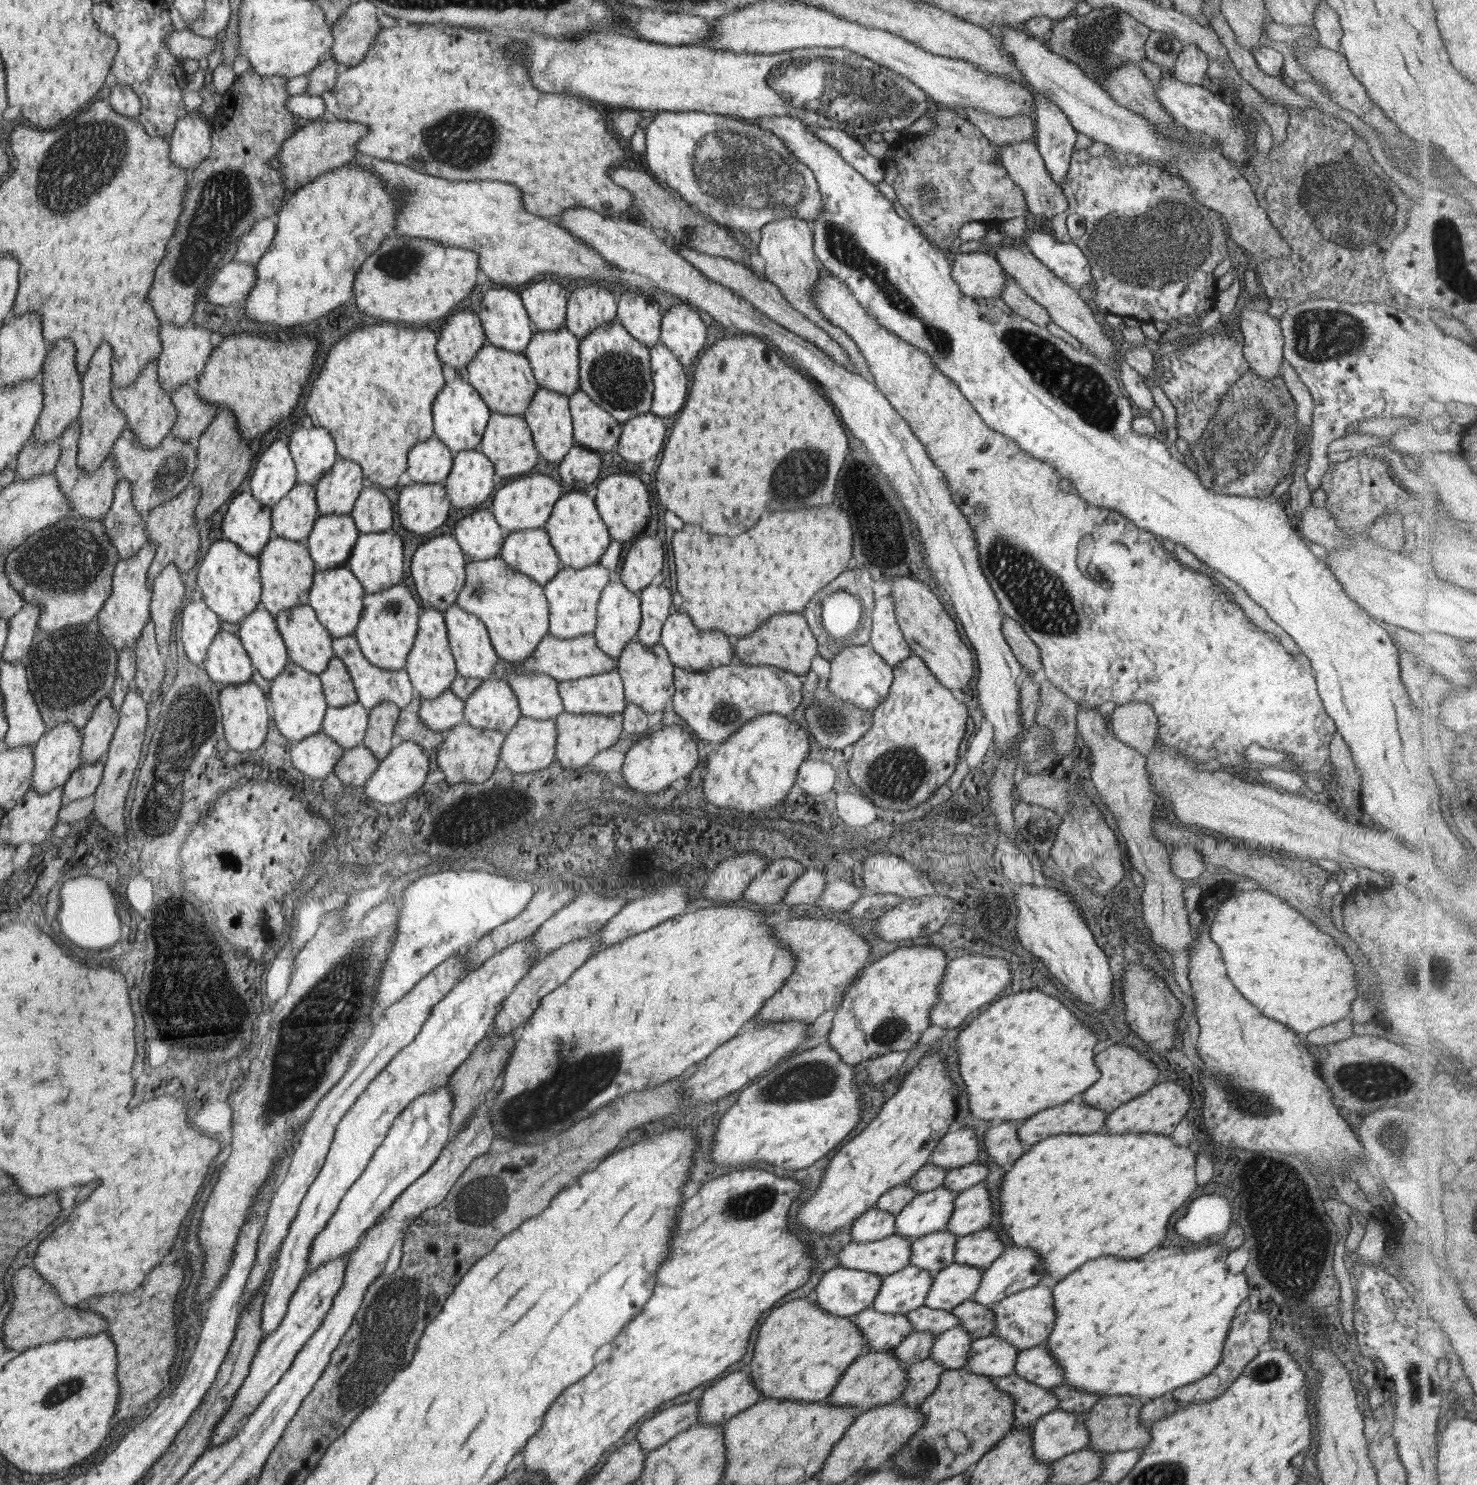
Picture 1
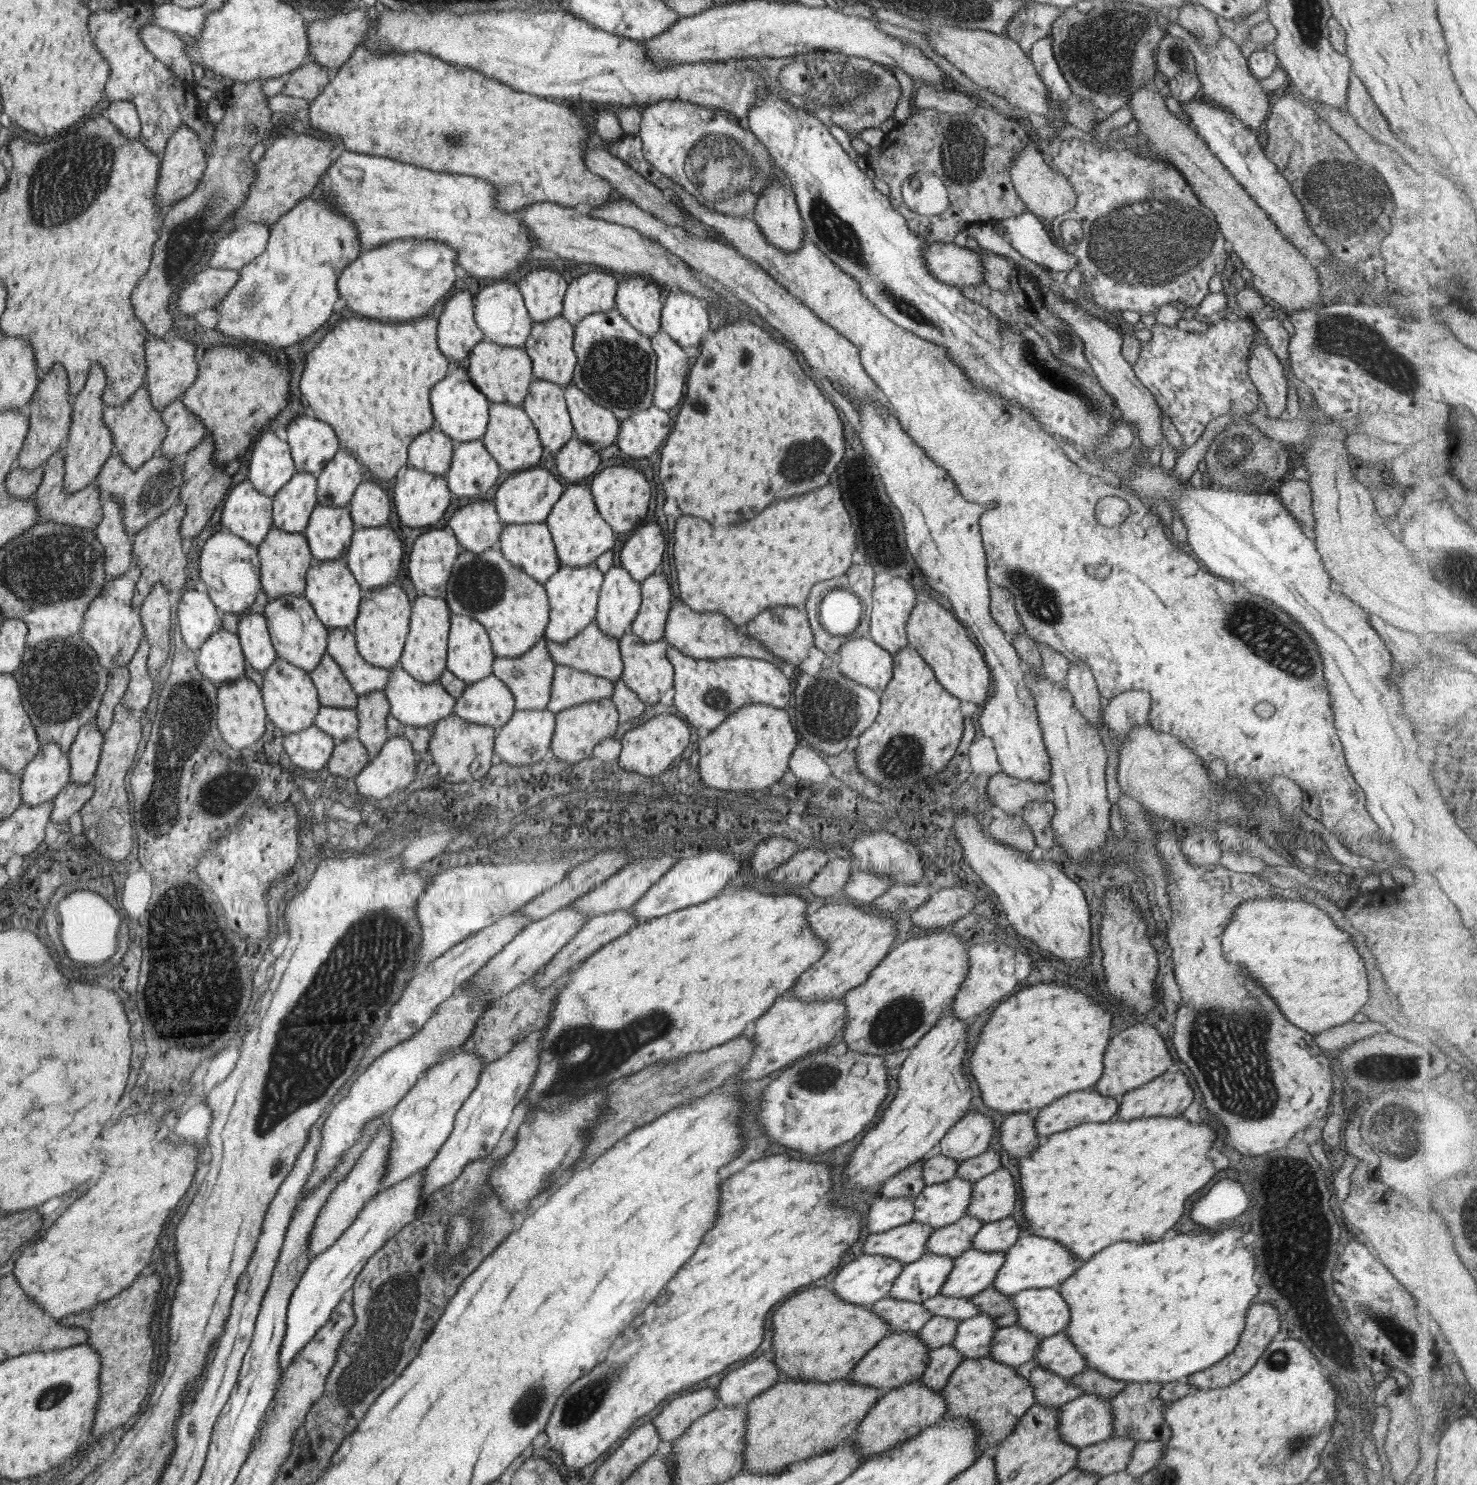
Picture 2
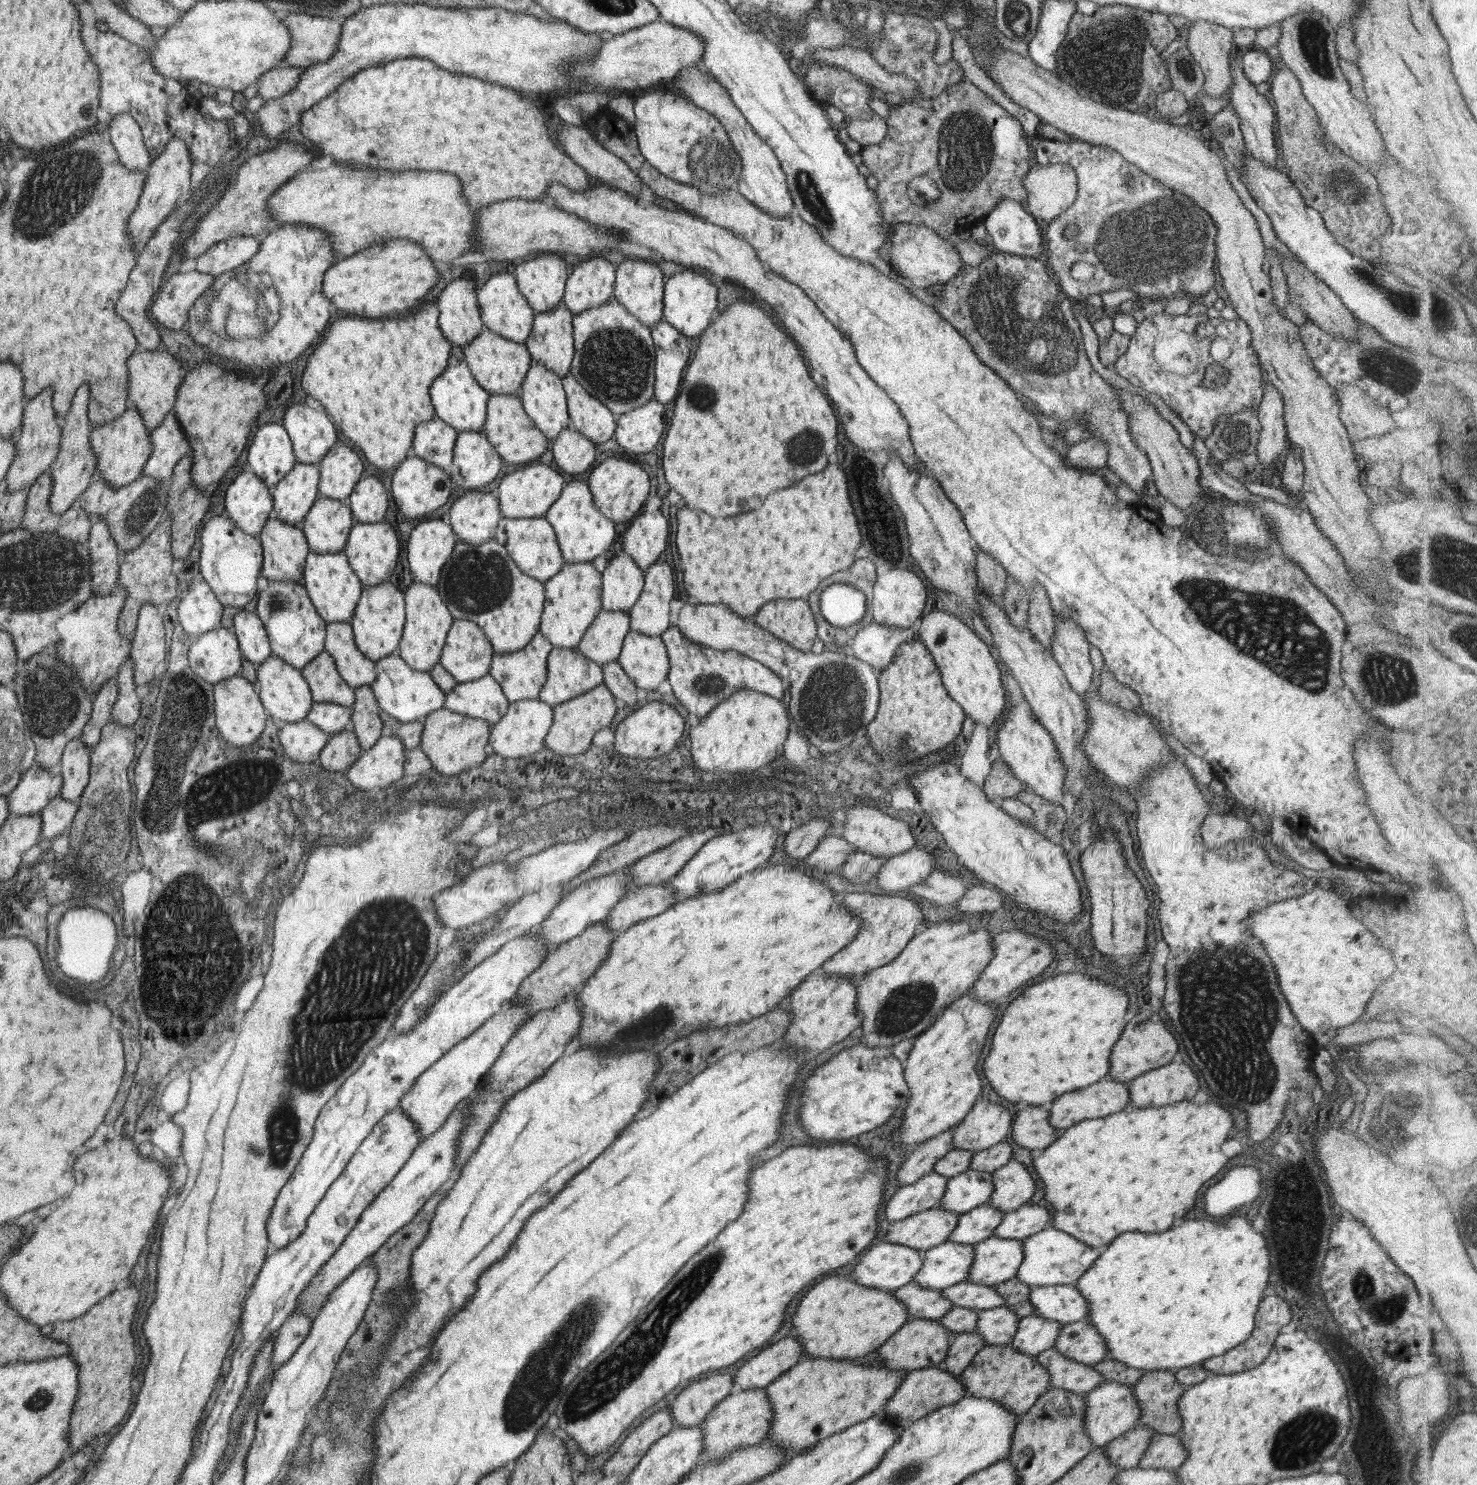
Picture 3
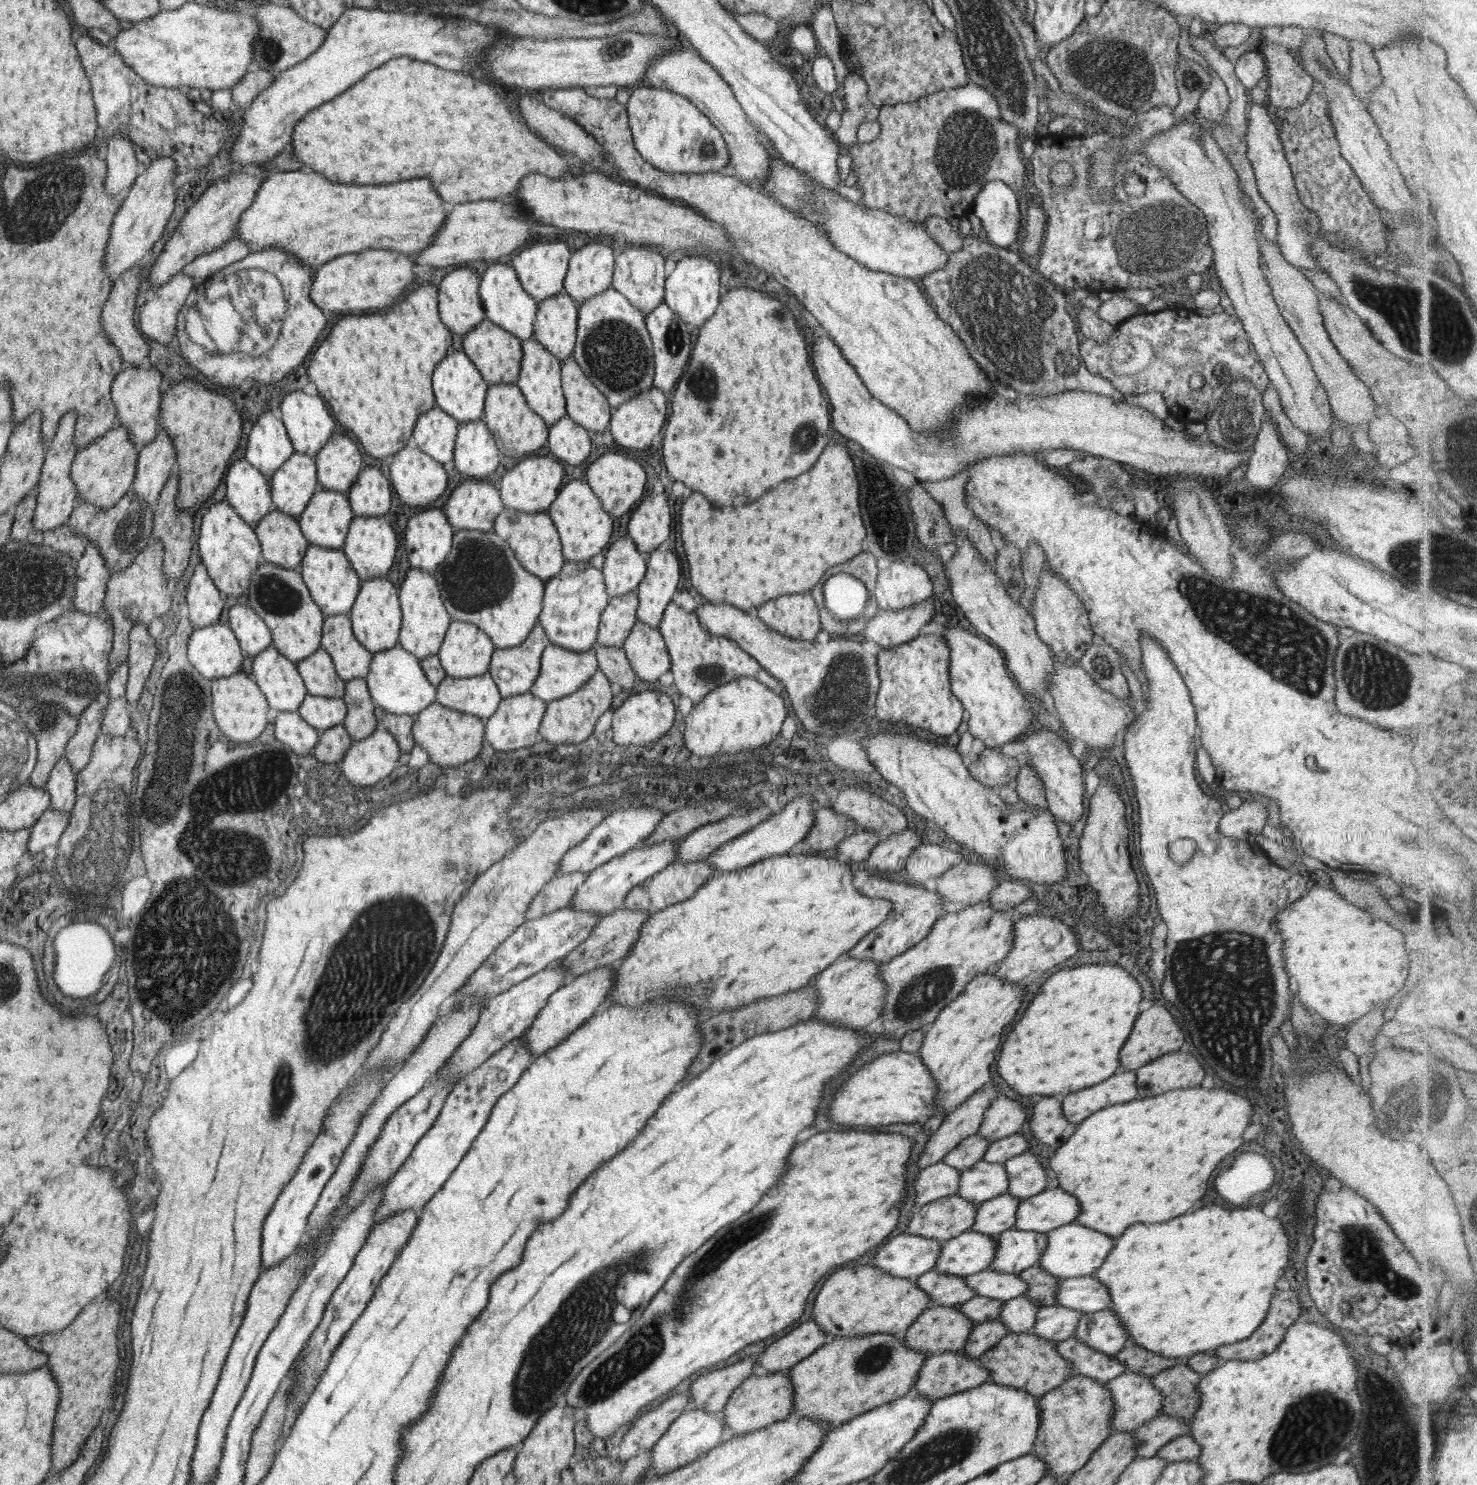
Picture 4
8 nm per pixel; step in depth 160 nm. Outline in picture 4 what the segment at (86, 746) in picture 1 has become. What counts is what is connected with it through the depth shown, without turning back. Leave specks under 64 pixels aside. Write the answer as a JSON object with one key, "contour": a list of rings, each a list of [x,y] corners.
{"contour":[[[64,756],[54,765],[44,788],[50,794],[48,809],[63,812],[69,812],[72,809],[76,798],[76,773]]]}

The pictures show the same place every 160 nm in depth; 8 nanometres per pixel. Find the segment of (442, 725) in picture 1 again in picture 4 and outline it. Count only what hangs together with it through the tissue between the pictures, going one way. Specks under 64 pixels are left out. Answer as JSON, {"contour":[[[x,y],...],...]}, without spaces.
{"contour":[[[400,646],[372,653],[370,668],[364,679],[368,682],[372,702],[385,713],[415,716],[436,700],[436,686],[428,681],[420,661]]]}

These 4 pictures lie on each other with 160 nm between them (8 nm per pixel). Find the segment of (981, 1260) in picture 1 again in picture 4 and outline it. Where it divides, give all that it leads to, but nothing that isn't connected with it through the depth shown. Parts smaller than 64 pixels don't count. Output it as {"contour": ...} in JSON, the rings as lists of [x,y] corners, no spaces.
{"contour":[[[1053,1184],[1039,1194],[1019,1201],[1011,1228],[1045,1234],[1073,1222],[1077,1213],[1077,1199]]]}

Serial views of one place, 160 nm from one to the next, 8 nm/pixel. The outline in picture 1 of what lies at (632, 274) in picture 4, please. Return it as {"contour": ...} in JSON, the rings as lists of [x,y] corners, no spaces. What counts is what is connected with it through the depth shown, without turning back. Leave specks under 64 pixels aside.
{"contour":[[[635,288],[625,291],[616,303],[619,324],[648,349],[658,341],[660,318],[656,296],[648,297]]]}

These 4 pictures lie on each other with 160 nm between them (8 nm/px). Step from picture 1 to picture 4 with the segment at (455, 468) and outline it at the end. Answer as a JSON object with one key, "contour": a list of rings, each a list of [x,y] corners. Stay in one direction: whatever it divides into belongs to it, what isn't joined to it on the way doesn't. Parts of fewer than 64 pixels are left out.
{"contour":[[[482,419],[461,423],[453,462],[463,478],[491,476],[499,462],[499,452]]]}

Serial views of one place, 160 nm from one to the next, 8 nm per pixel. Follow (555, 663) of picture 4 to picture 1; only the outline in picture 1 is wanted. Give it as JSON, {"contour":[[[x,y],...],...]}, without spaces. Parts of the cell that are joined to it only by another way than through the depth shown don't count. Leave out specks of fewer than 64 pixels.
{"contour":[[[616,666],[603,674],[558,682],[558,693],[569,714],[617,714],[626,703]]]}

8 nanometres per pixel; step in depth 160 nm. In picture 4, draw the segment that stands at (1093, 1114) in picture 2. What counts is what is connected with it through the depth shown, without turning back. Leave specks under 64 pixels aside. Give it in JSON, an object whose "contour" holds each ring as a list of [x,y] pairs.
{"contour":[[[1117,1070],[1097,1086],[1067,1093],[1059,1098],[1065,1120],[1075,1125],[1103,1107],[1123,1104],[1136,1099],[1136,1074],[1131,1070]]]}

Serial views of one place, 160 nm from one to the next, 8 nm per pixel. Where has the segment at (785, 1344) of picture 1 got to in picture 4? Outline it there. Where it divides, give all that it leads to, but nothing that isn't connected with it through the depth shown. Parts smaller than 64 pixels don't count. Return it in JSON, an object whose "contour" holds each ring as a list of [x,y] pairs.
{"contour":[[[870,1263],[852,1267],[842,1266],[837,1268],[821,1284],[813,1298],[811,1306],[811,1319],[817,1326],[827,1334],[827,1338],[842,1336],[851,1338],[852,1336],[865,1336],[866,1334],[894,1334],[897,1338],[903,1338],[906,1328],[921,1314],[921,1311],[930,1307],[928,1296],[918,1289],[914,1284],[914,1279],[899,1278],[889,1276],[882,1272],[880,1268],[871,1266]]]}

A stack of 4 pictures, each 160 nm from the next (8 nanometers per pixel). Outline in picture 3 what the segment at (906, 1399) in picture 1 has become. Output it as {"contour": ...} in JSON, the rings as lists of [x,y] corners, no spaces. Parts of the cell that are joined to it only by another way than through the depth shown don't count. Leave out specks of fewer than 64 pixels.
{"contour":[[[974,1331],[953,1334],[948,1342],[947,1354],[937,1366],[949,1374],[959,1375],[983,1346],[984,1340]]]}

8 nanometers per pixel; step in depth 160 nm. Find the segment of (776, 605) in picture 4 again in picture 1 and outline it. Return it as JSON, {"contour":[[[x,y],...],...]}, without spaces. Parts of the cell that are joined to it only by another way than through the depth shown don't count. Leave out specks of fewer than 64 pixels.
{"contour":[[[781,612],[761,622],[751,634],[737,639],[732,654],[734,661],[740,664],[773,666],[794,675],[805,675],[816,649],[816,638],[807,627],[803,613]]]}

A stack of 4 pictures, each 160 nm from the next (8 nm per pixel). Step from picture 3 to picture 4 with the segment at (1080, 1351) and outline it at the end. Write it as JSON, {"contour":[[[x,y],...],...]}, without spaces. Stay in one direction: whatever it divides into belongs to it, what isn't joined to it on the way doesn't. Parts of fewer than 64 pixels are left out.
{"contour":[[[1109,1308],[1082,1313],[1072,1338],[1103,1354],[1114,1355],[1129,1343],[1129,1336]]]}

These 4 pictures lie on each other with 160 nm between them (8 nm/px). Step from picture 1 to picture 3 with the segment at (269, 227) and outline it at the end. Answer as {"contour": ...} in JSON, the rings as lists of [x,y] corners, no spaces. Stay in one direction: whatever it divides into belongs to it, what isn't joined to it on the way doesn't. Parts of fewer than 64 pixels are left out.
{"contour":[[[237,236],[216,242],[195,259],[196,271],[214,277],[229,271],[235,273],[258,251],[259,241],[256,236]]]}

